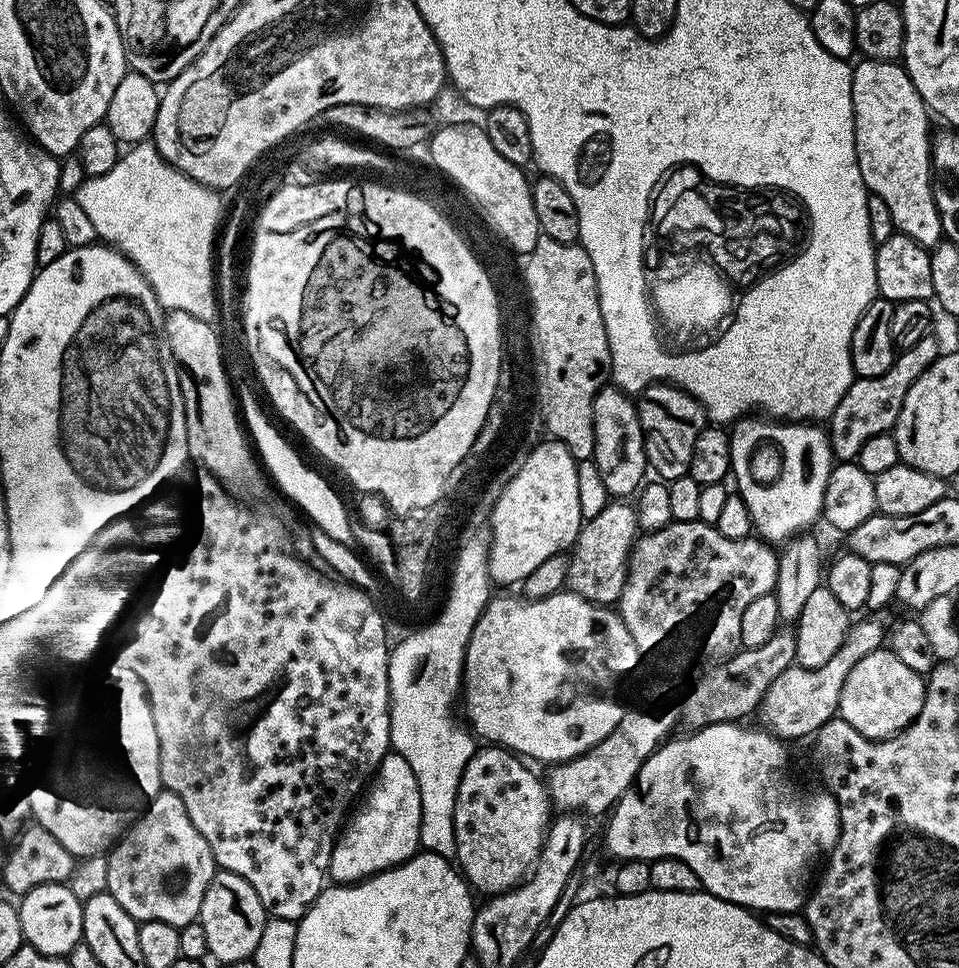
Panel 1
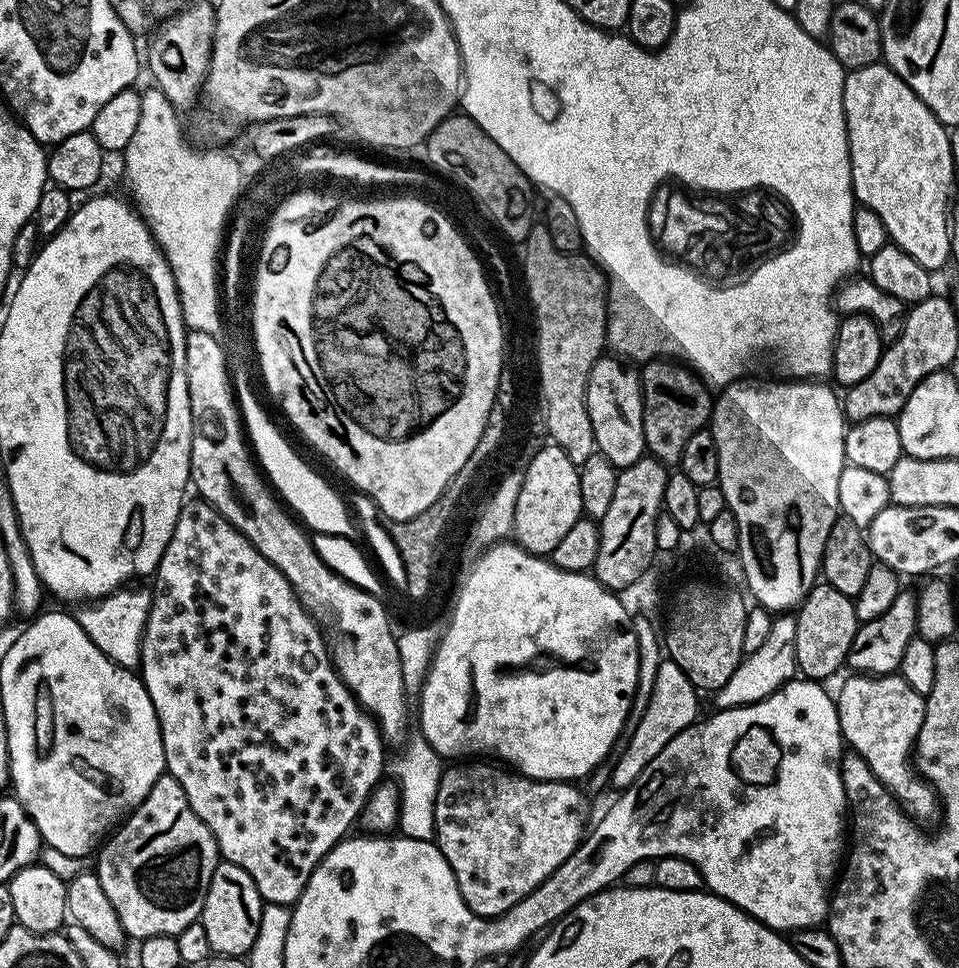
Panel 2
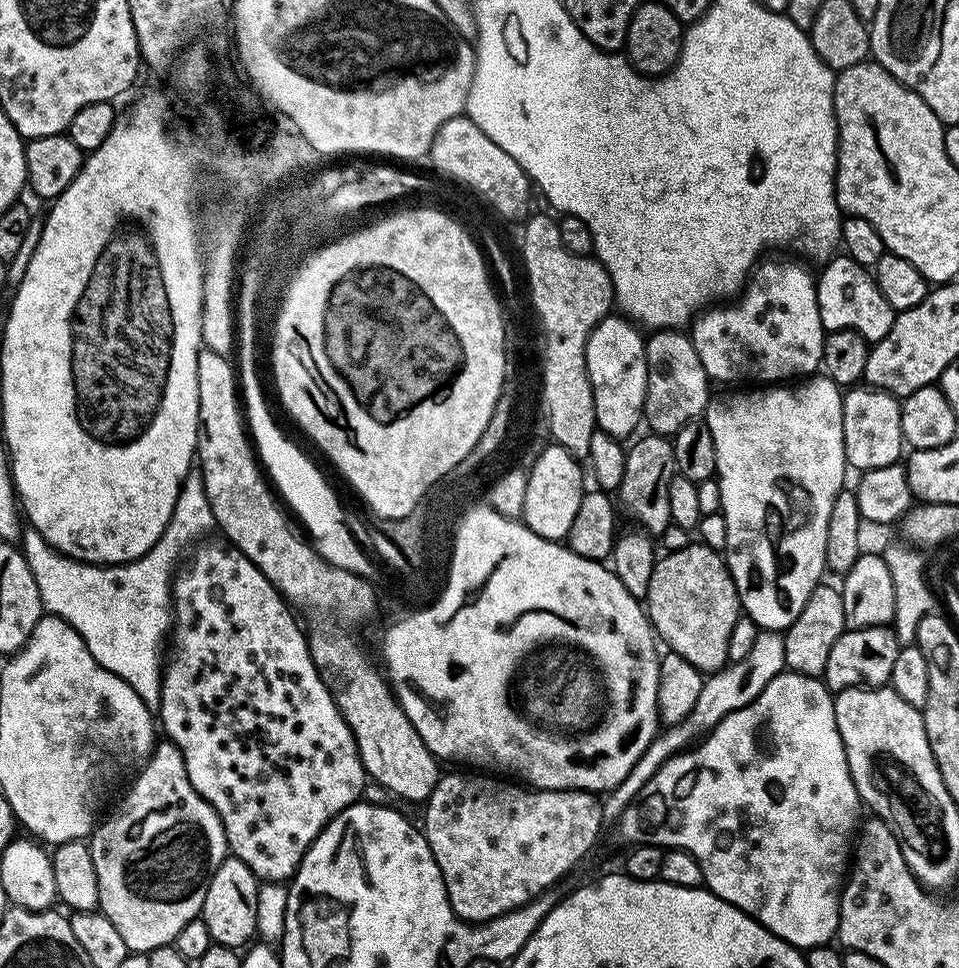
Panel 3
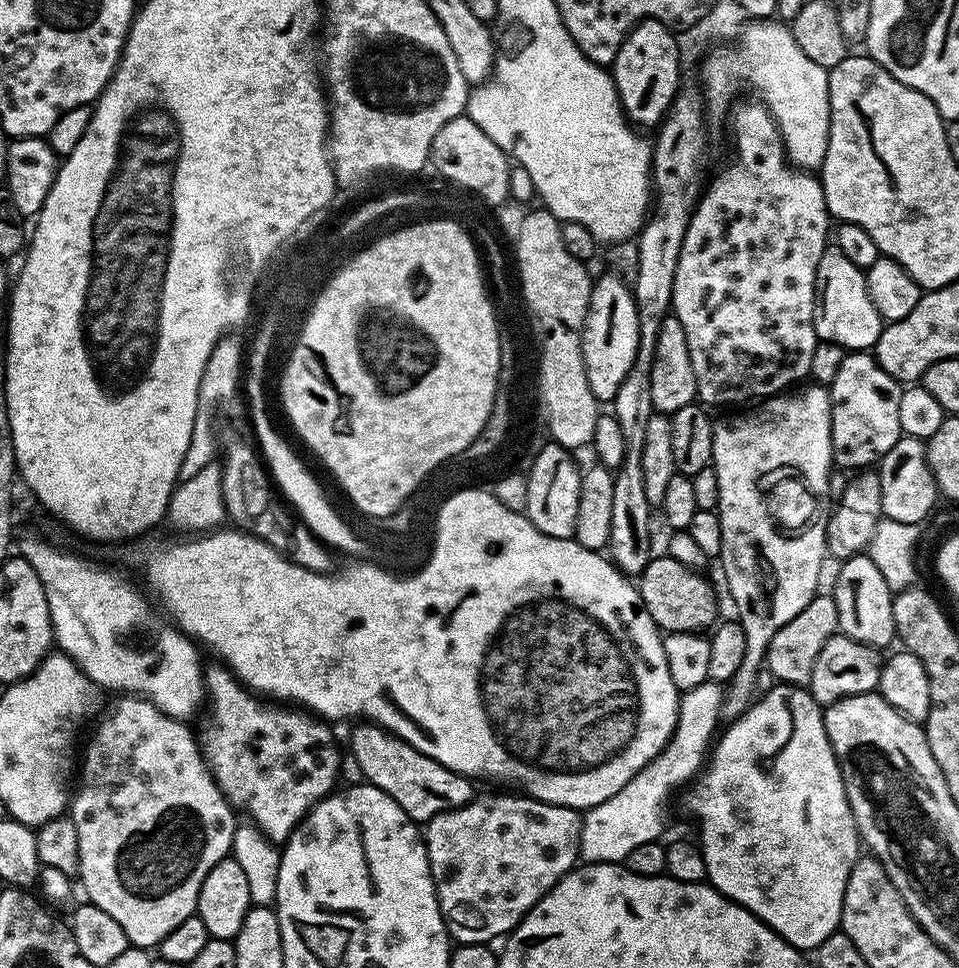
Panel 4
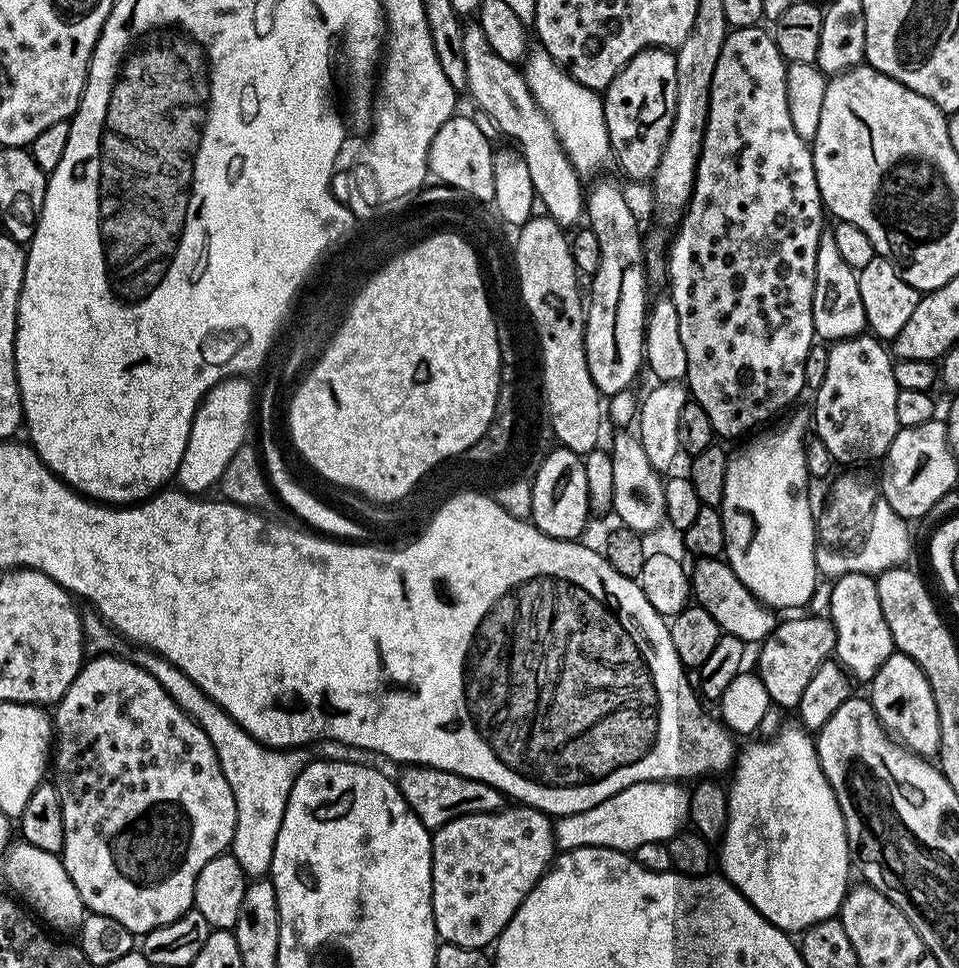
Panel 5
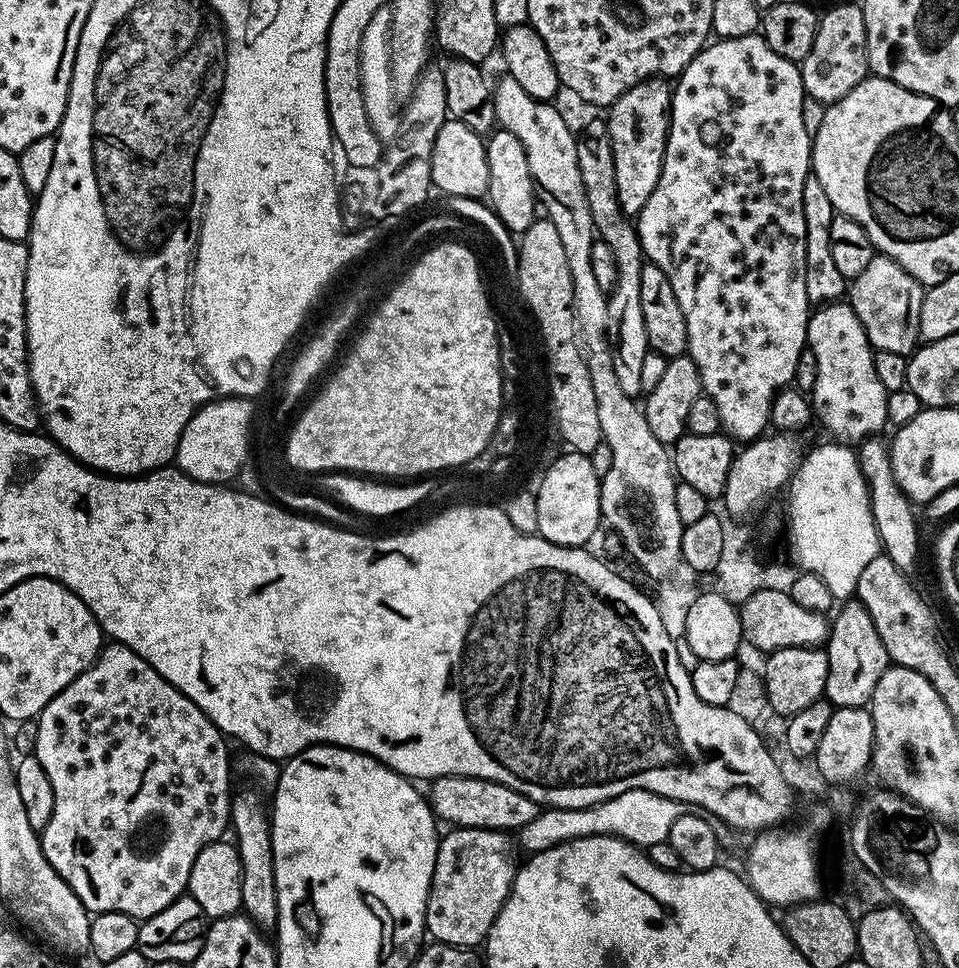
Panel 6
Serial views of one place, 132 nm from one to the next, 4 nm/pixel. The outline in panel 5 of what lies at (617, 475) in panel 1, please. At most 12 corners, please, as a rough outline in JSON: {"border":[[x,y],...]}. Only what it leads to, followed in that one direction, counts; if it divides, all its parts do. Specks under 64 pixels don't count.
{"border":[[612,180],[586,192],[602,262],[584,318],[601,397],[645,363],[645,237]]}

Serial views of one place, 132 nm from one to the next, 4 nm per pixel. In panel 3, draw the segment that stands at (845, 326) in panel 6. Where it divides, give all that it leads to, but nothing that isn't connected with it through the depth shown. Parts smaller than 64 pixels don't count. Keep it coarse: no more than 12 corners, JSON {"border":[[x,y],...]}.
{"border":[[881,388],[843,393],[849,469],[897,463],[901,401]]}

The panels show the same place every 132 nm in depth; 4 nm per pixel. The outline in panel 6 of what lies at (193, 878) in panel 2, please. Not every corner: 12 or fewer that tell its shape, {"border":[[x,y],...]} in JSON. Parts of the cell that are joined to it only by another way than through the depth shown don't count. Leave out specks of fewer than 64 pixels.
{"border":[[125,644],[41,710],[39,833],[89,913],[185,895],[220,727]]}

